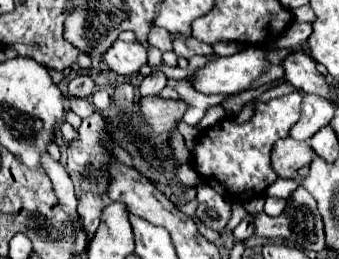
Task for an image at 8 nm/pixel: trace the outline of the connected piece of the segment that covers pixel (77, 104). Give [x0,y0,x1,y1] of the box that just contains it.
[70,98,94,118]

